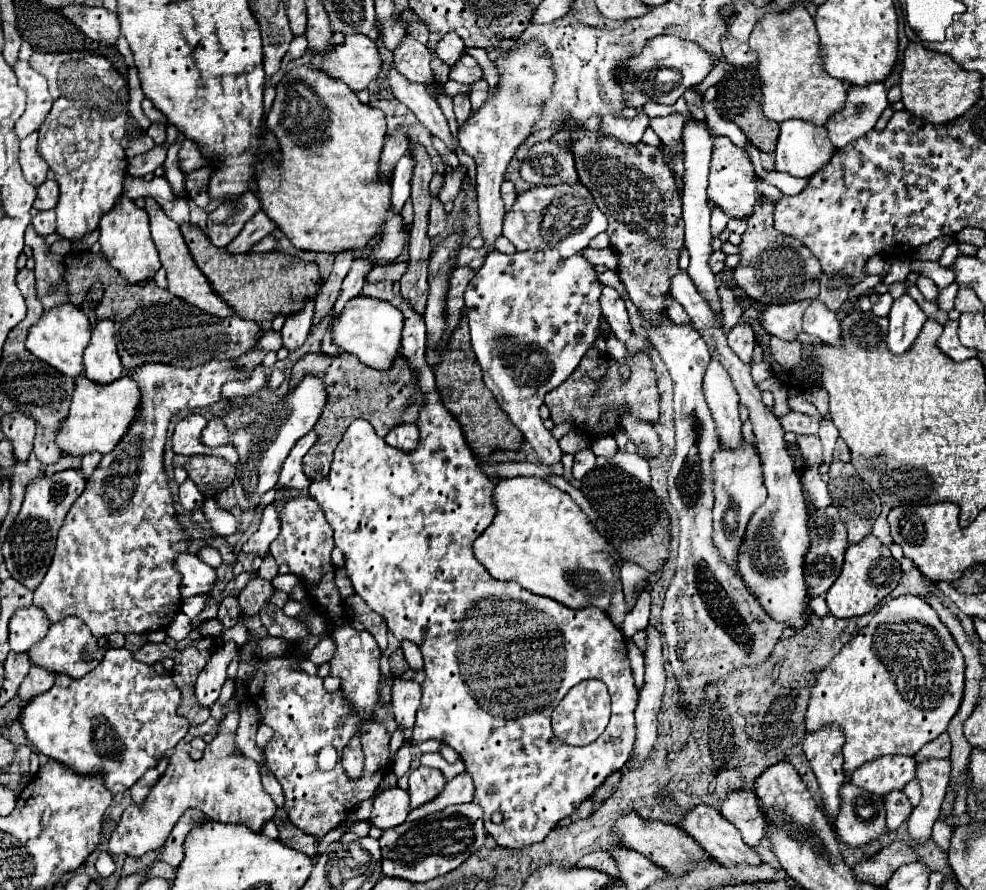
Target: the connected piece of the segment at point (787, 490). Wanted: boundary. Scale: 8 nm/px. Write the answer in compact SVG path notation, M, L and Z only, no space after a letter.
M678 271L678 275L672 277L672 295L692 317L692 323L696 325L698 333L706 339L710 353L726 365L734 381L734 387L738 389L740 403L750 409L750 419L754 423L756 447L762 457L764 485L768 489L768 499L752 513L752 519L744 533L744 543L738 547L738 559L736 559L738 575L750 589L750 593L756 597L756 601L762 605L762 609L774 621L780 621L792 629L804 629L812 613L808 599L808 585L804 579L804 559L810 551L808 507L802 493L800 477L794 469L794 461L786 451L784 431L778 425L778 417L764 407L760 391L756 389L750 377L750 365L744 365L728 347L726 333L722 333L722 329L716 325L716 317L710 315L710 307L702 301L702 295L694 289L686 271Z

